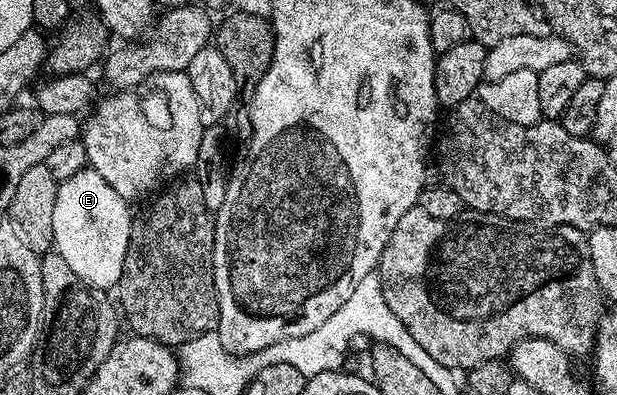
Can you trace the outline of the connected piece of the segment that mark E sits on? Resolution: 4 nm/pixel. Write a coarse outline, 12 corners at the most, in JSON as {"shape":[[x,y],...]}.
{"shape":[[90,167],[60,182],[53,249],[112,290],[134,214]]}

